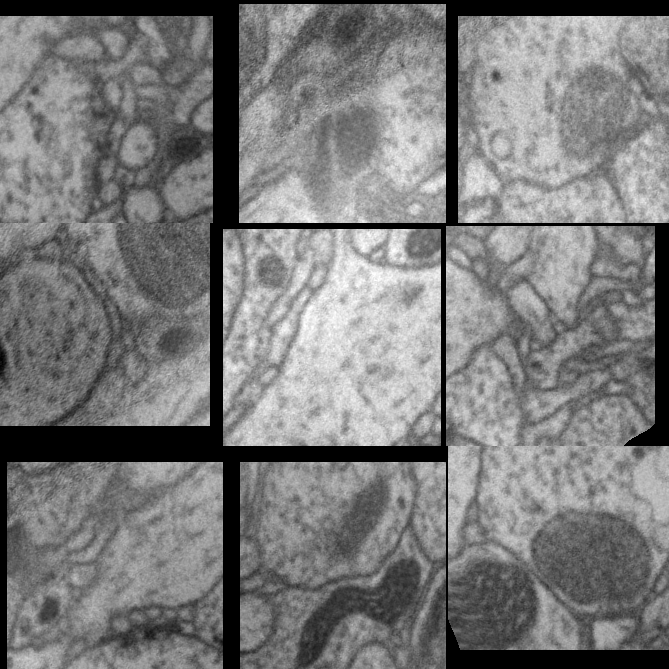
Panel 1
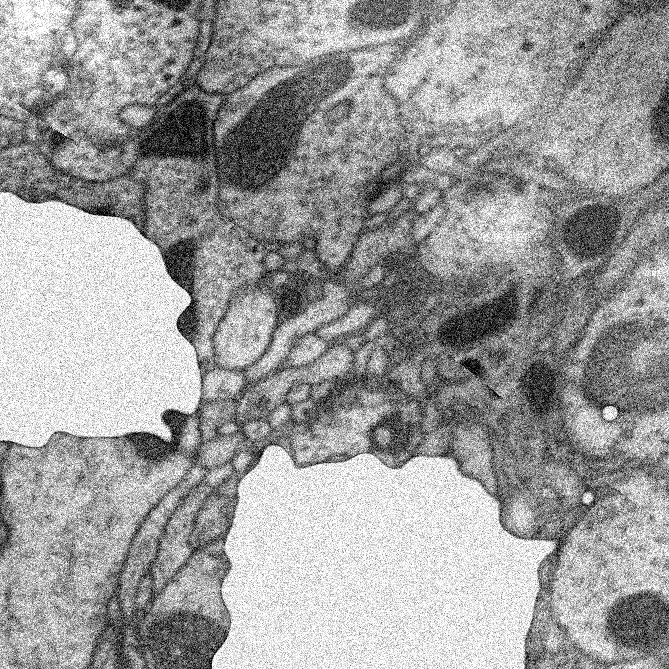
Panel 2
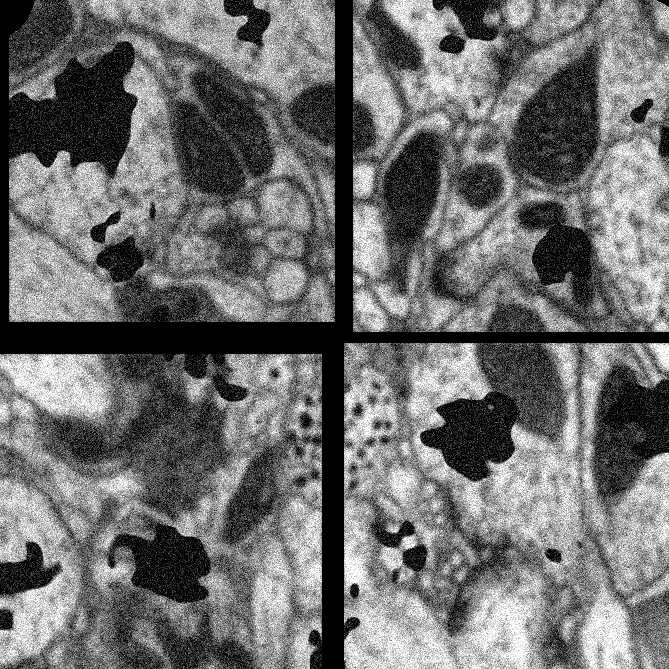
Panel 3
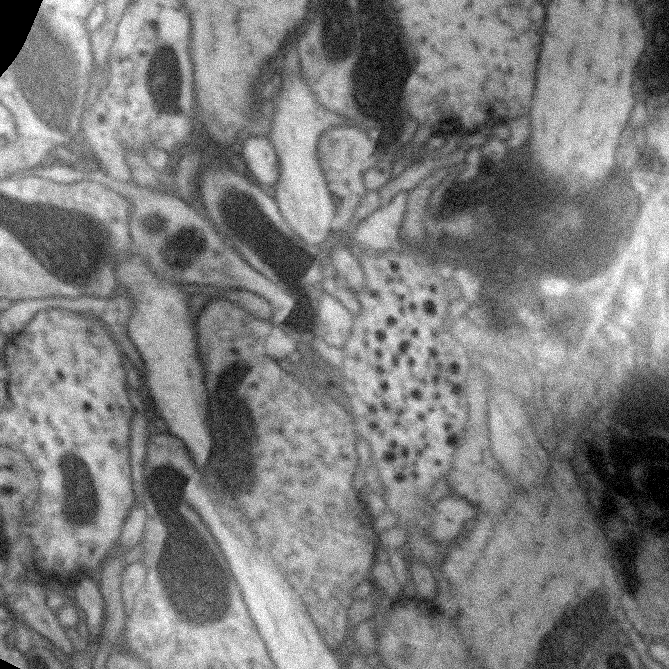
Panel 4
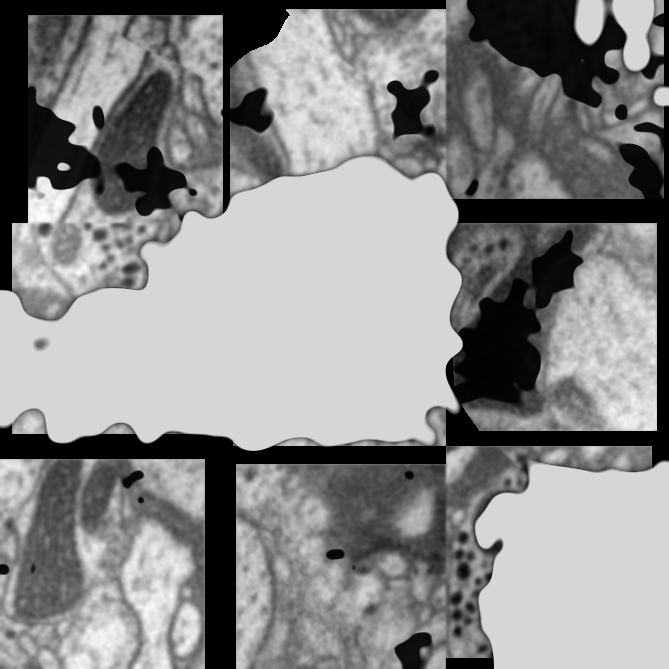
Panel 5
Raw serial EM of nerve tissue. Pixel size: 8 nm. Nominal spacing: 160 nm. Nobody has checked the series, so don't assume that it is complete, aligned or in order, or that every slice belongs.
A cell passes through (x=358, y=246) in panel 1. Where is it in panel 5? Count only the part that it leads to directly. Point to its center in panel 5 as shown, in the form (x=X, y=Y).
(x=95, y=653)

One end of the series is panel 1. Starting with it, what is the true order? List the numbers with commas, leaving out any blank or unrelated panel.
1, 2, 3, 4, 5

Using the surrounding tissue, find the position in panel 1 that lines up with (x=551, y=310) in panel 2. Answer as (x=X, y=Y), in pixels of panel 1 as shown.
(x=293, y=98)

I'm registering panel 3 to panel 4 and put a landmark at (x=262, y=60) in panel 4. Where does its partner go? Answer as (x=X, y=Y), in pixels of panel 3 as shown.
(x=286, y=72)

